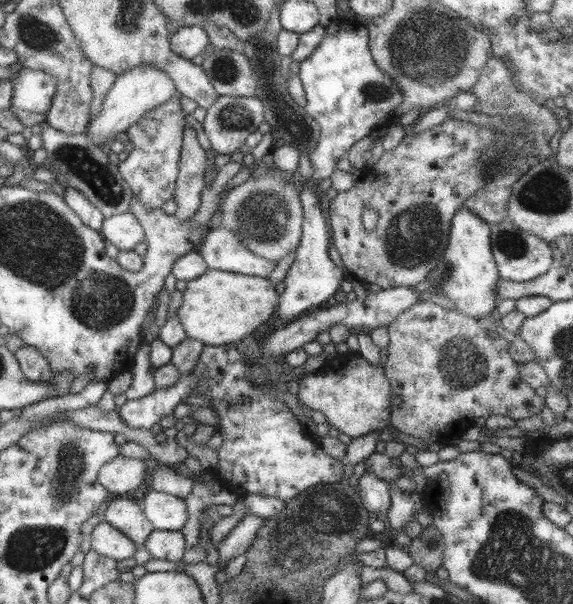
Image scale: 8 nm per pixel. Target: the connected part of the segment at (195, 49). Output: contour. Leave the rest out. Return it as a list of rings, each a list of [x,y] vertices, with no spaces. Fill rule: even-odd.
[[[198,24],[179,27],[168,36],[170,50],[181,58],[193,59],[200,55],[208,44],[208,35]]]

